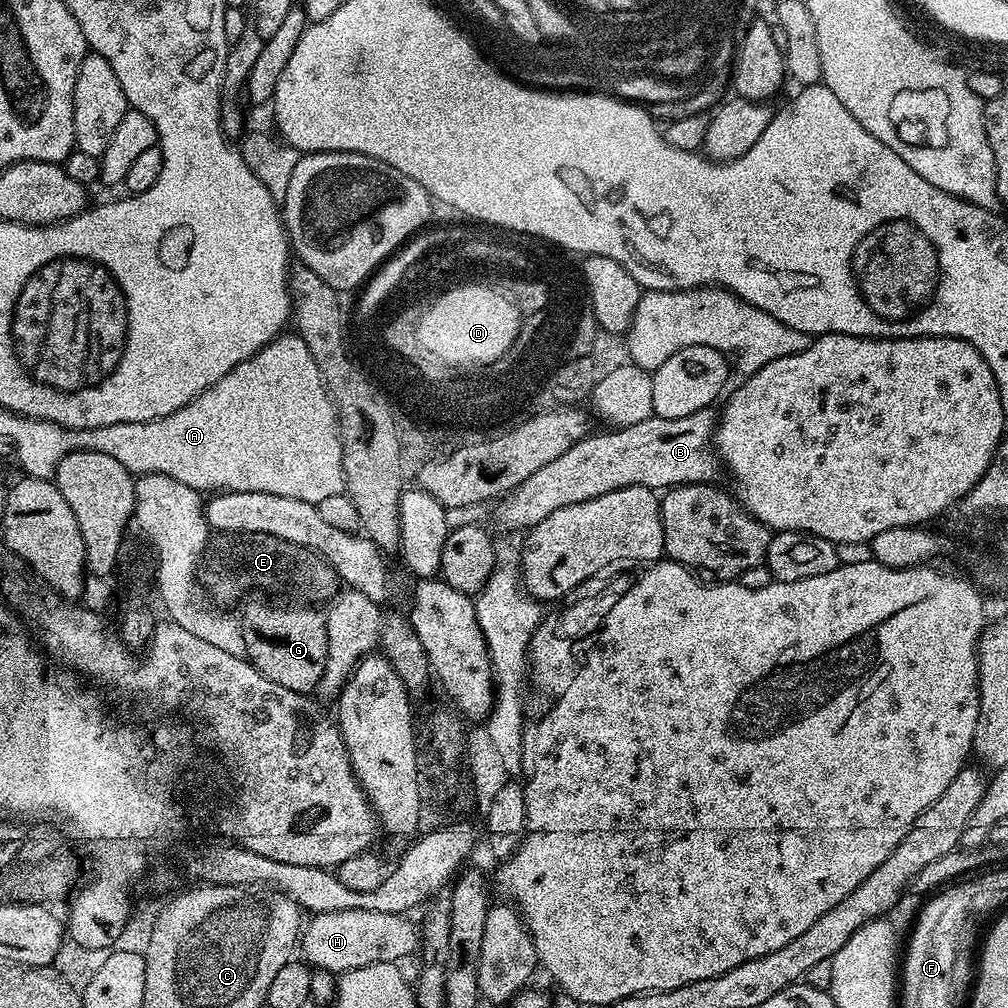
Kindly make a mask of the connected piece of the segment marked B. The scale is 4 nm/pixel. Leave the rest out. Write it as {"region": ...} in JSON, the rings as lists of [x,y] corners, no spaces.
{"region":[[[703,408],[694,414],[686,414],[686,418],[662,418],[653,414],[649,420],[625,428],[616,426],[608,430],[612,432],[600,432],[597,436],[589,434],[574,446],[570,446],[566,454],[554,458],[554,462],[546,462],[542,470],[534,470],[534,474],[530,474],[526,482],[522,482],[512,489],[510,494],[505,495],[495,505],[496,520],[504,528],[530,530],[535,524],[542,522],[542,518],[554,514],[554,510],[562,510],[562,506],[574,506],[574,502],[590,502],[590,498],[602,498],[602,494],[622,490],[626,486],[667,490],[675,488],[677,484],[703,484],[715,481],[715,476],[722,472],[722,461],[714,451],[717,427],[717,413],[712,408]]]}

